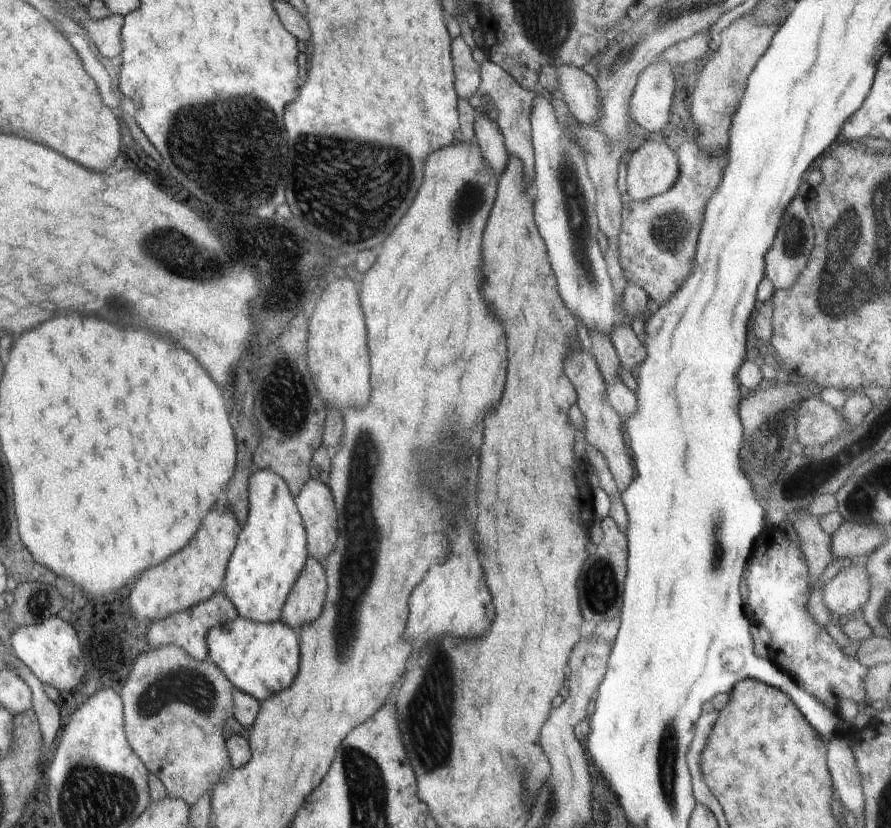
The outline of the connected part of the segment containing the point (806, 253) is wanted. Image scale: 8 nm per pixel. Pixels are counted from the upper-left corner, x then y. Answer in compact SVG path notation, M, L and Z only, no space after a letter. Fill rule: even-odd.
M796 195L785 208L771 249L765 256L765 276L772 281L774 290L788 288L804 270L815 243L815 230L810 218L805 197Z

